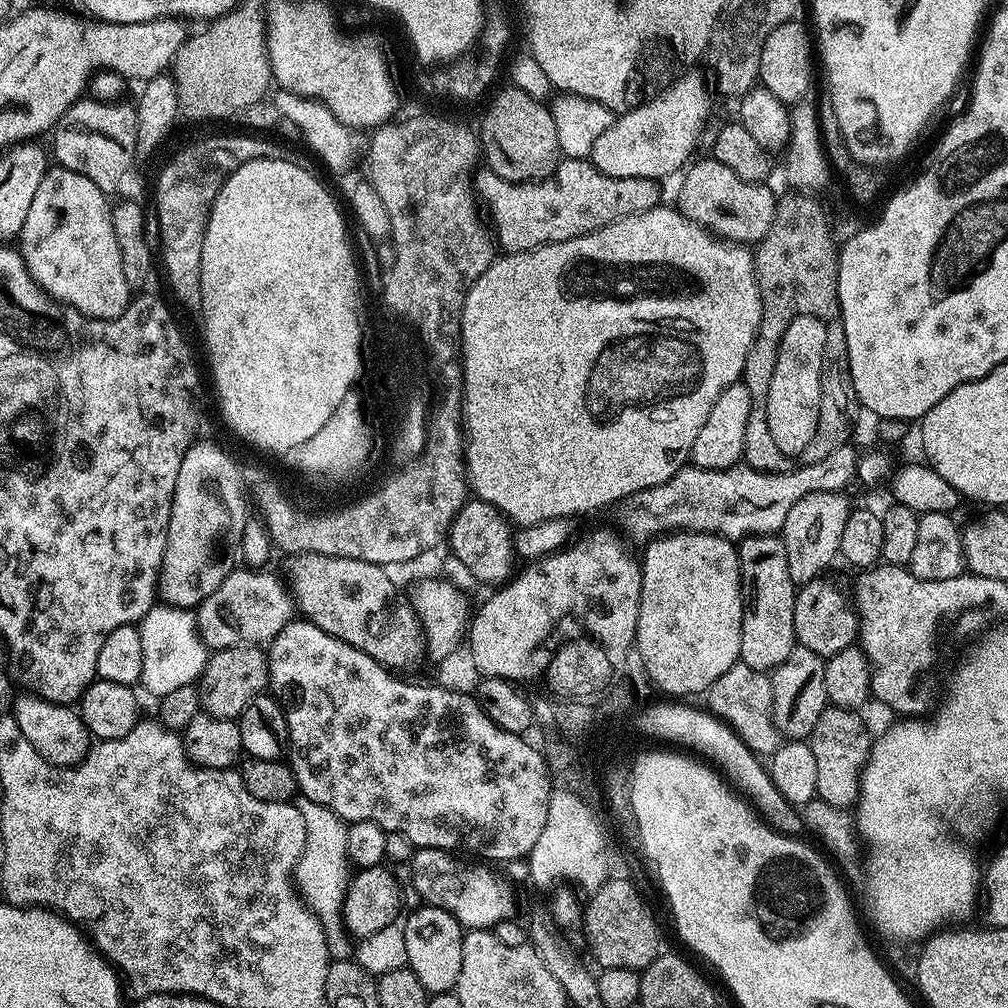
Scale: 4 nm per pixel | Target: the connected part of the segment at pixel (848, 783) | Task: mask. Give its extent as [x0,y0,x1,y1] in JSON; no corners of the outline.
[810,706,874,810]

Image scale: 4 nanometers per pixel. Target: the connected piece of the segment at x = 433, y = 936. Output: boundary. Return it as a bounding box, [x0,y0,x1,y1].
[404,907,465,993]

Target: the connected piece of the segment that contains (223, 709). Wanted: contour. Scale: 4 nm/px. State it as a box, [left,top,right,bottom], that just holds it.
[198,644,269,721]

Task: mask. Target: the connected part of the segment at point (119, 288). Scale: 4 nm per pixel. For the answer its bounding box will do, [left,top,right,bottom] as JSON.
[18,166,130,320]

